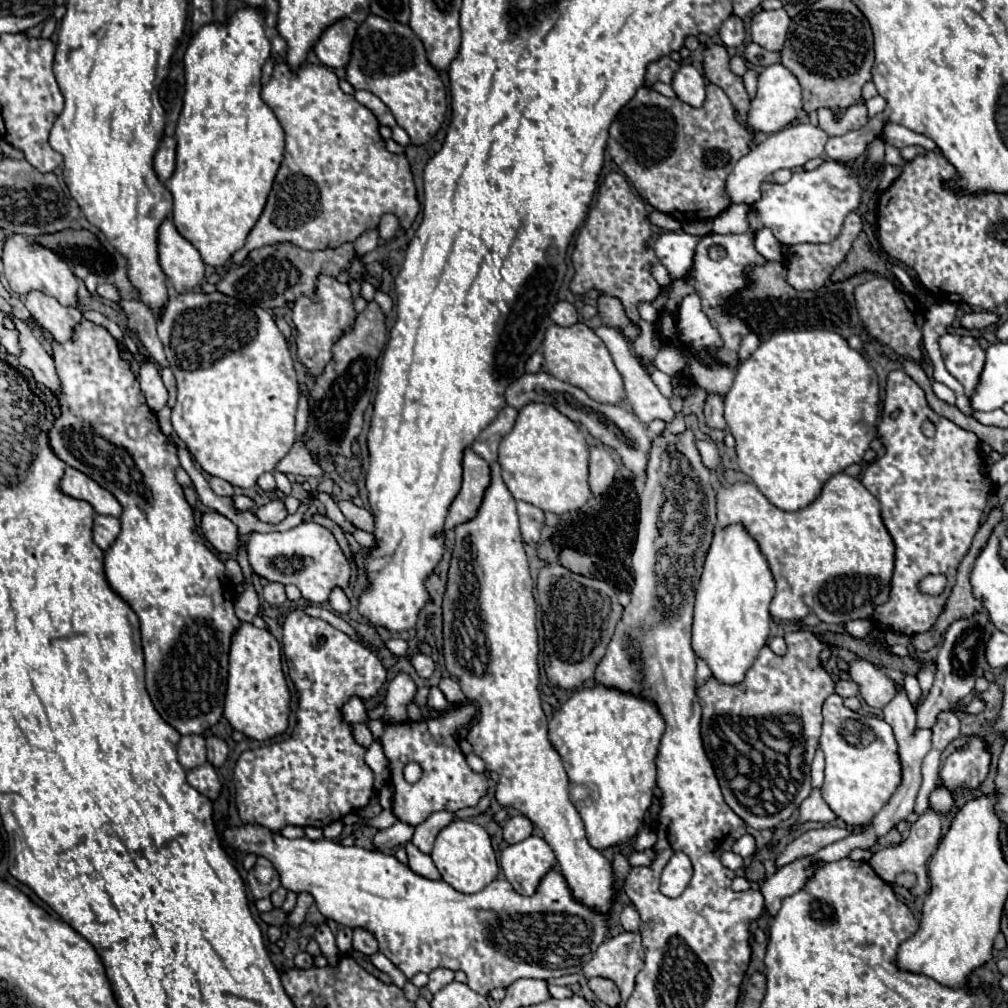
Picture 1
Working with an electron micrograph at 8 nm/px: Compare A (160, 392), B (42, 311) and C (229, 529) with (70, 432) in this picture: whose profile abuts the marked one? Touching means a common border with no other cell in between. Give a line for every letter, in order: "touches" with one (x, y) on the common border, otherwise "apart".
A: touches (144, 396)
B: touches (65, 340)
C: touches (210, 545)

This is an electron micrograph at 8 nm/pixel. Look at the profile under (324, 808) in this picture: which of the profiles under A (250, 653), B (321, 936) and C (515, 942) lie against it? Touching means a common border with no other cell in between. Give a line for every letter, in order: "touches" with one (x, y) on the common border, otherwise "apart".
A: touches (281, 651)
B: apart
C: touches (263, 827)

